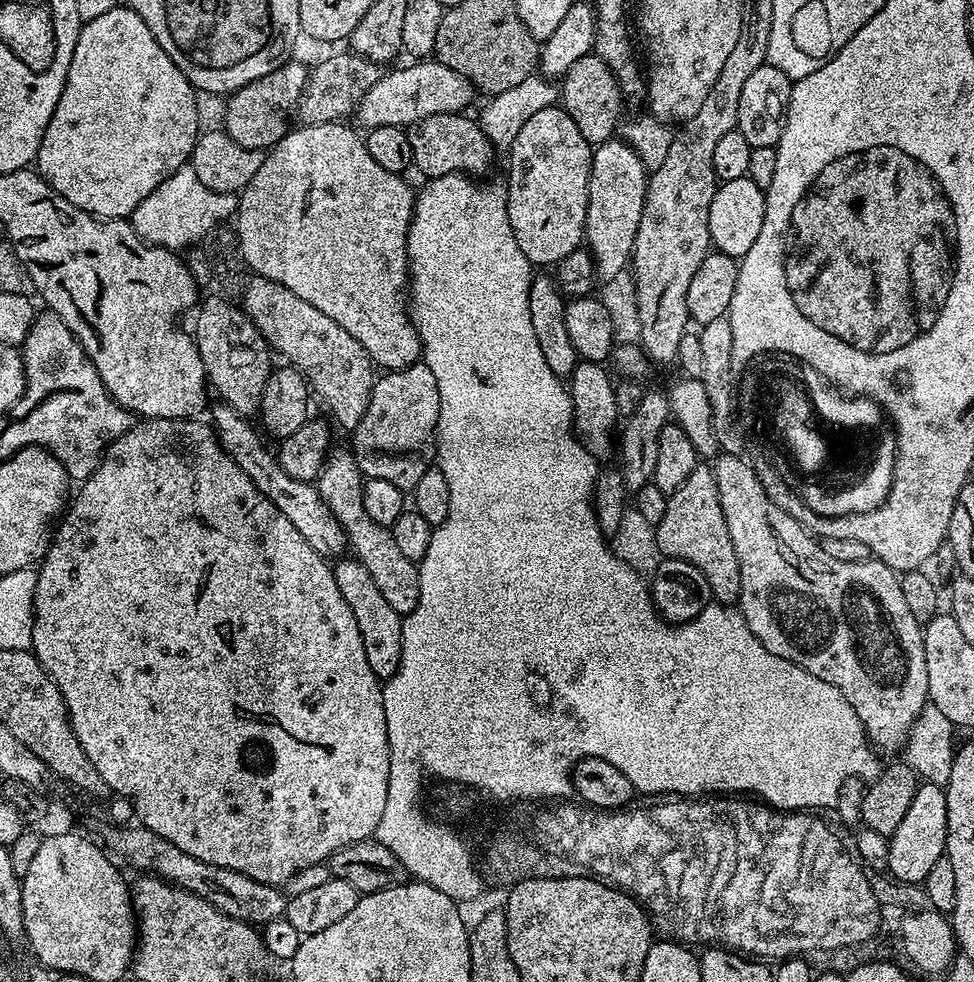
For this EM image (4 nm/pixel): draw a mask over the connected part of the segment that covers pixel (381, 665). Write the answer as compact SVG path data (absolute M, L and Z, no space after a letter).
M340 558L332 564L334 582L338 582L338 590L342 590L342 598L346 598L346 606L354 614L354 622L358 622L358 634L362 634L362 650L366 650L366 662L370 662L370 670L381 682L389 680L398 670L398 662L402 662L402 617L396 613L394 606L386 602L386 597L378 590L374 578L370 578L366 566L355 558Z

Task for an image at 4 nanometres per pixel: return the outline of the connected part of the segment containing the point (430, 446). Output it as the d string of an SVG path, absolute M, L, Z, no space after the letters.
M422 362L377 375L370 406L366 406L362 422L350 432L350 451L356 457L361 473L370 480L382 478L385 482L394 482L394 486L405 490L418 486L418 478L422 478L436 460L439 409L438 382Z

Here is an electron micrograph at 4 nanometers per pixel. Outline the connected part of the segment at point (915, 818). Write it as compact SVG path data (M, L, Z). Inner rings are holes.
M921 783L910 810L906 810L906 818L902 818L898 830L888 840L887 875L901 884L923 885L934 862L946 855L947 846L946 791L939 784Z

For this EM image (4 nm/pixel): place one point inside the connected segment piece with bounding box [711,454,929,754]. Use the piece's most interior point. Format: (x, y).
(848, 623)

